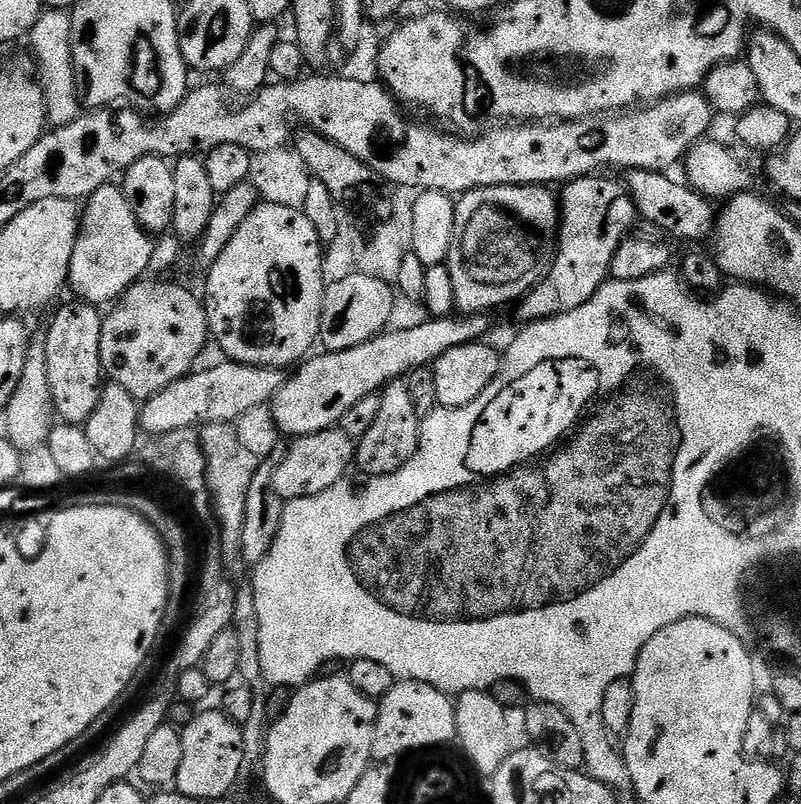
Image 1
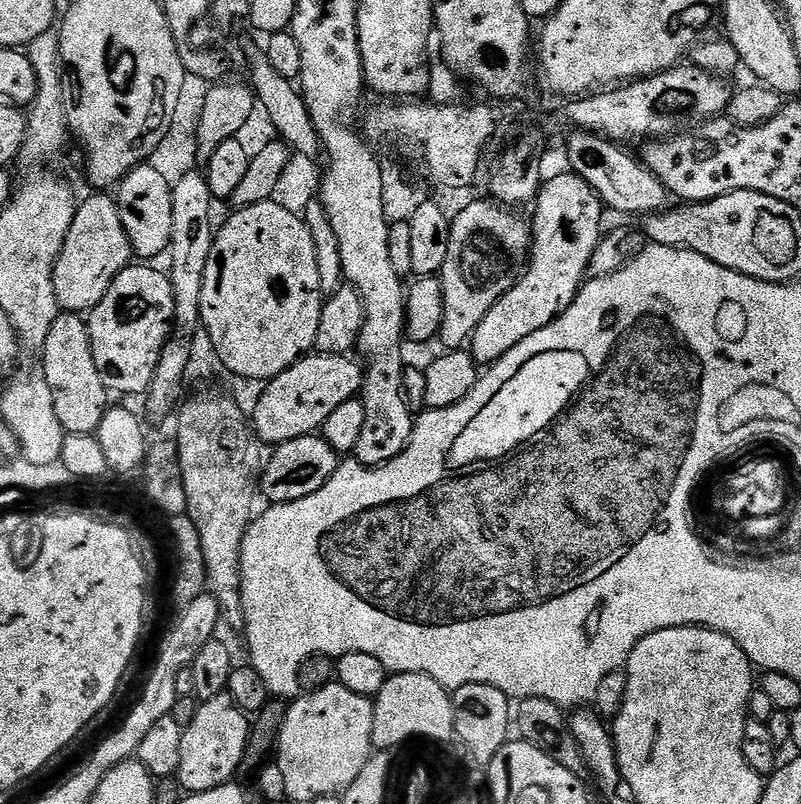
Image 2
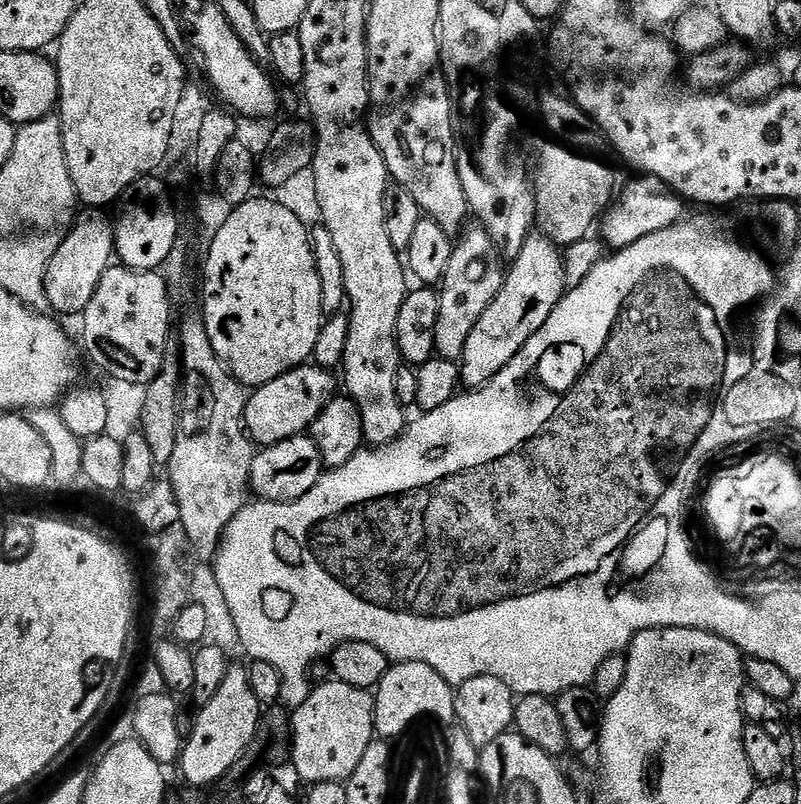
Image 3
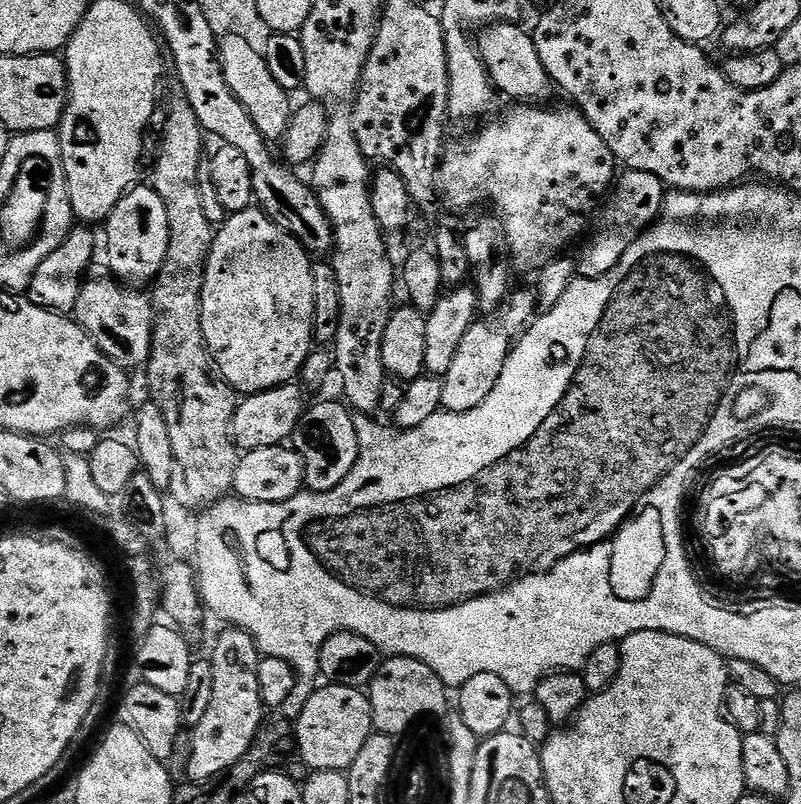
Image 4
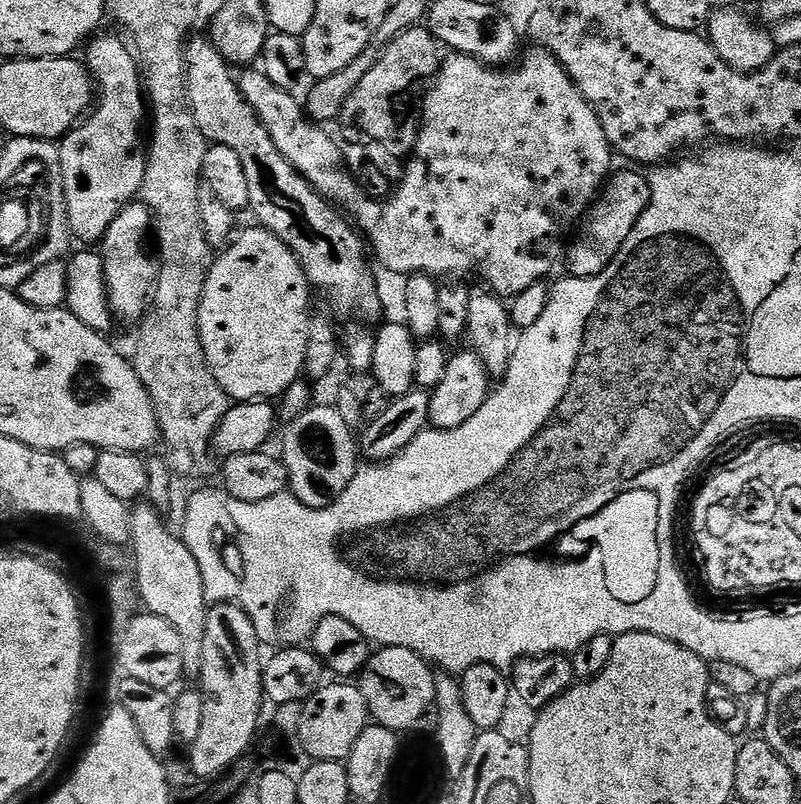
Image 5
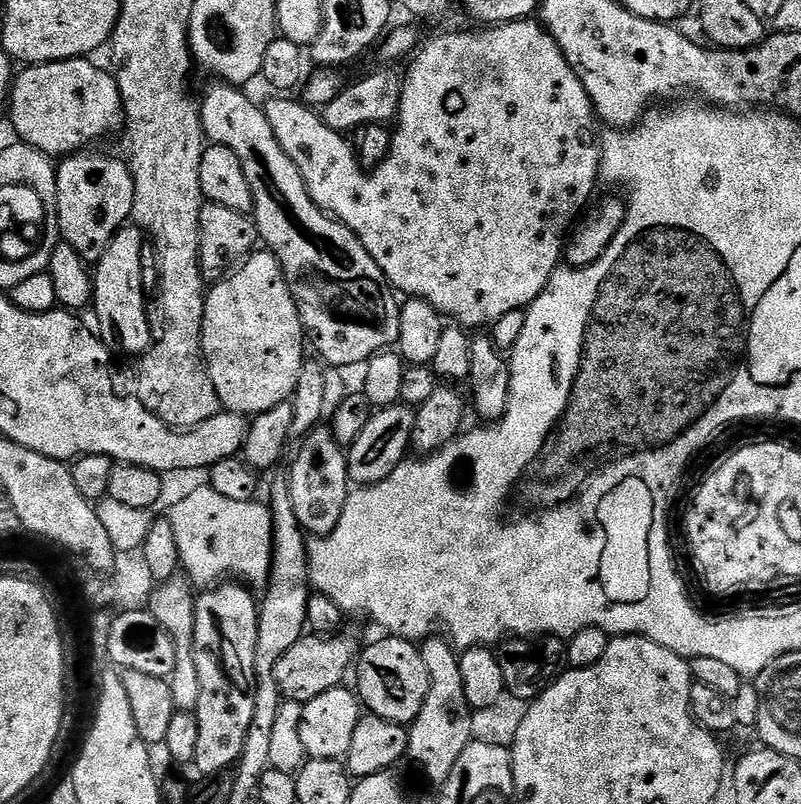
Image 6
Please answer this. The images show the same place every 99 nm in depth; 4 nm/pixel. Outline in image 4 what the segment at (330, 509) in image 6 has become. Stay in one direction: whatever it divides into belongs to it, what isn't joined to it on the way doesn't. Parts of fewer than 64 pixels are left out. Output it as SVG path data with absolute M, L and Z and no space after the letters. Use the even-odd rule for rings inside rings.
M324 400L305 411L292 431L291 447L304 463L304 488L310 492L329 492L346 478L346 474L355 472L358 459L358 439L354 432L354 418L347 403L336 400Z

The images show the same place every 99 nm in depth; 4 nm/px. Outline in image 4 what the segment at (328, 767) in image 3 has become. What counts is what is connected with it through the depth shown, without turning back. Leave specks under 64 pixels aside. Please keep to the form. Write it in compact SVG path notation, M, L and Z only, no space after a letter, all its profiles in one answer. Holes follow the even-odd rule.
M329 682L324 686L317 687L307 702L298 708L300 717L294 720L296 752L312 772L334 770L347 773L354 758L358 758L362 751L362 746L366 746L368 739L374 735L372 702L359 688Z

